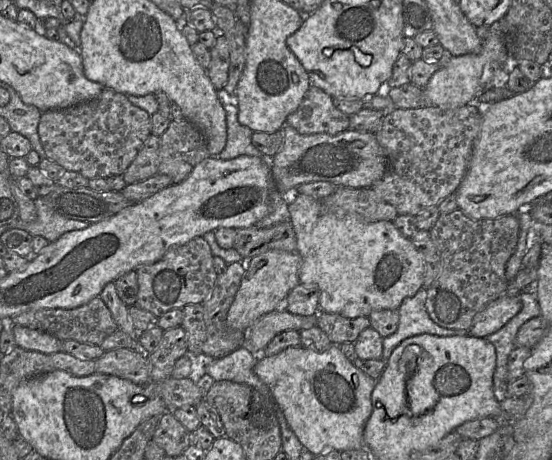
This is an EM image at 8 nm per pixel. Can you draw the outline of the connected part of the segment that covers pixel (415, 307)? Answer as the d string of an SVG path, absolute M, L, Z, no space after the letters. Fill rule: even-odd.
M421 289L412 297L405 298L399 307L399 324L397 330L383 338L382 359L387 363L394 349L405 339L431 334L442 337L470 336L469 330L447 329L436 324L429 316L425 302L427 290Z

